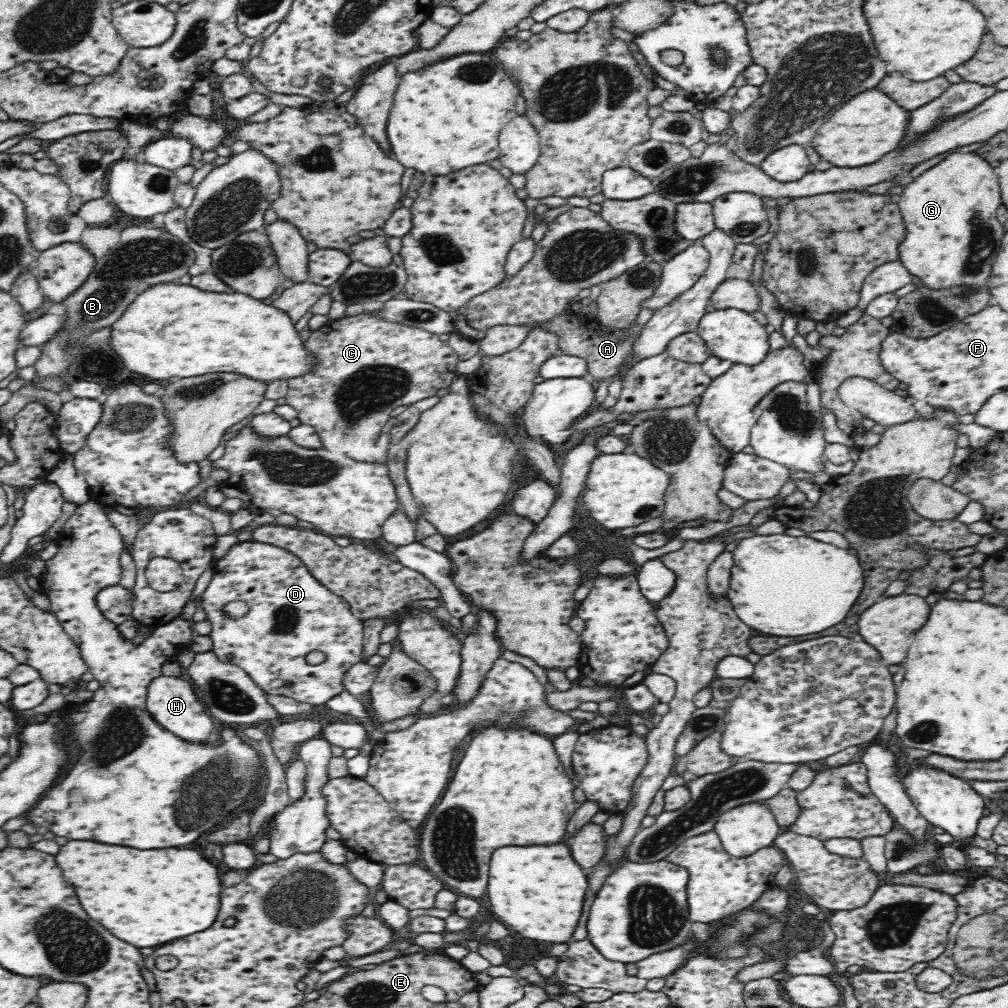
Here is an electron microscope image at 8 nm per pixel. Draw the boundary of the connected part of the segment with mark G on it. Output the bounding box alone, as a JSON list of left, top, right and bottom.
[897,151,1006,289]

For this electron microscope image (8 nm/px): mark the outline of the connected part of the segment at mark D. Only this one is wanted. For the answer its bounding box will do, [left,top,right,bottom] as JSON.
[200,541,364,705]

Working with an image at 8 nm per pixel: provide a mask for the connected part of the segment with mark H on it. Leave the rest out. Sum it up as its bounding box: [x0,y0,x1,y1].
[146,676,214,741]

